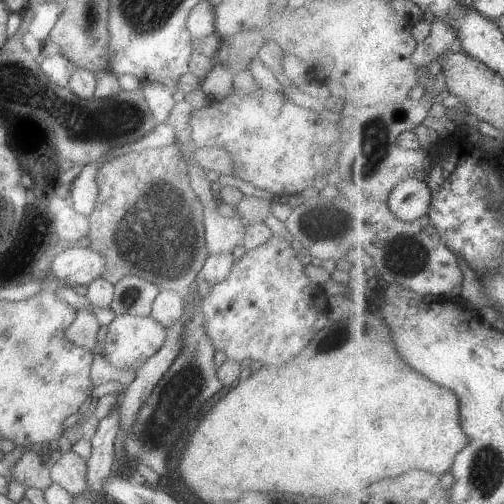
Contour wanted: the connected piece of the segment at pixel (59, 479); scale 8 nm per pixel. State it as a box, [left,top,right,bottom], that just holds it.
[48,449,86,497]

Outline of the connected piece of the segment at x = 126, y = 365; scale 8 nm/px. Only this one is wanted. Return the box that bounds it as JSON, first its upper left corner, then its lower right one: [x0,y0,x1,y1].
[104,315,166,371]

